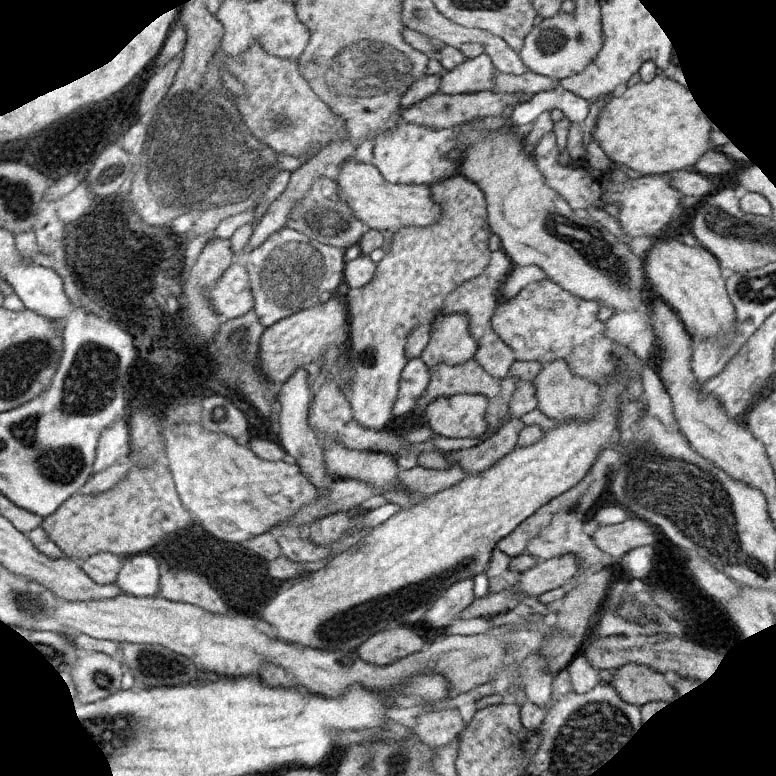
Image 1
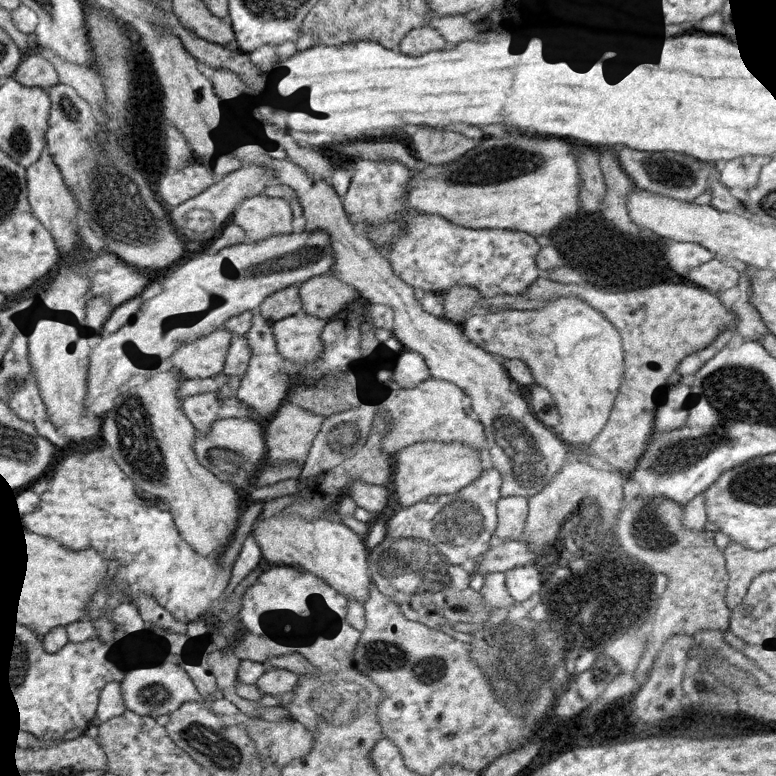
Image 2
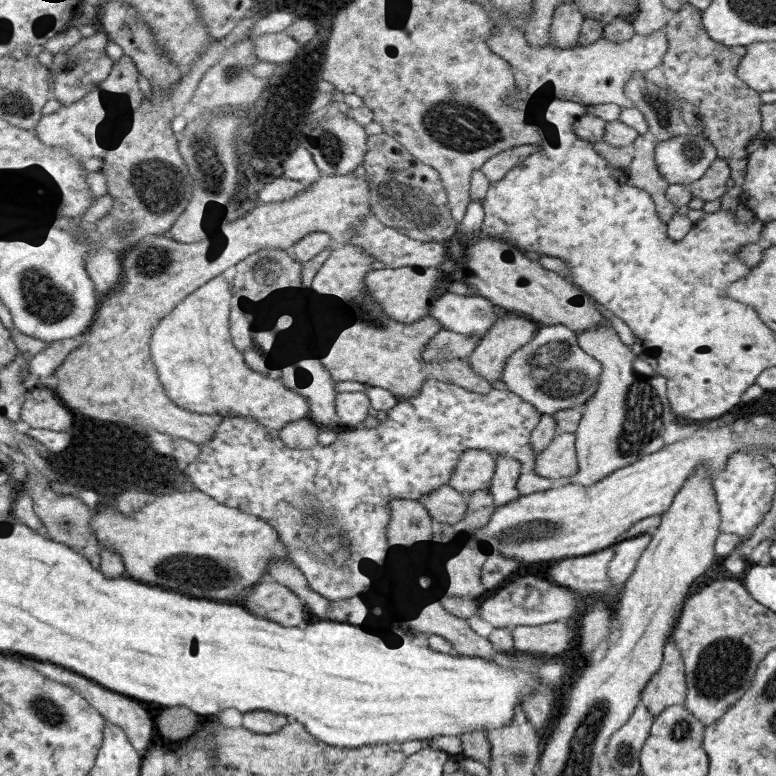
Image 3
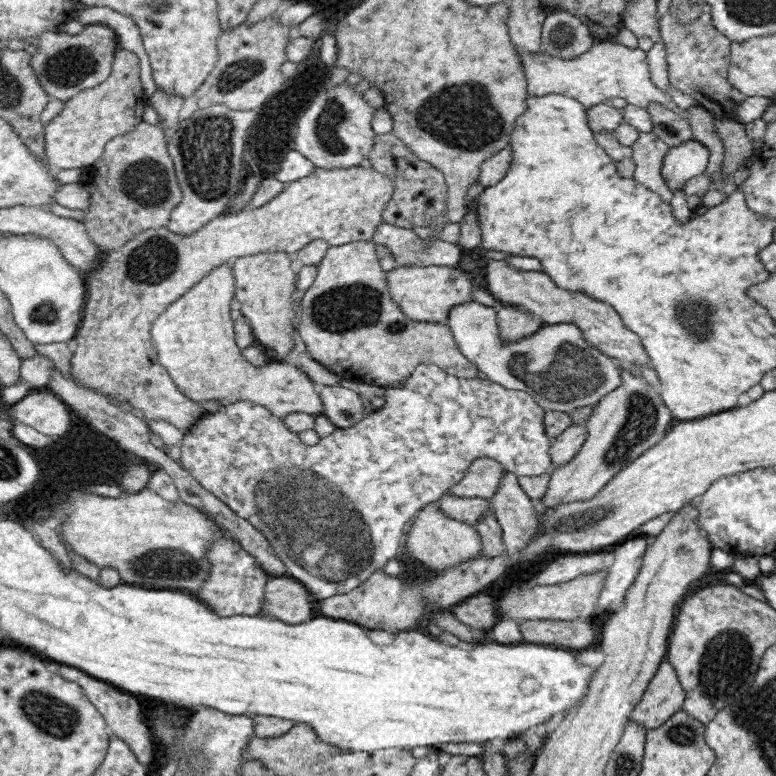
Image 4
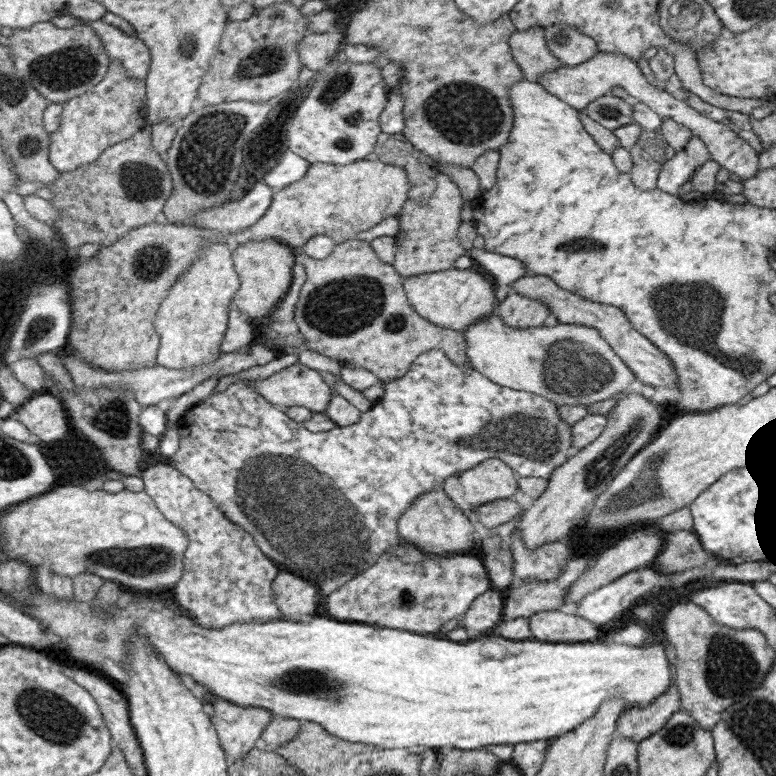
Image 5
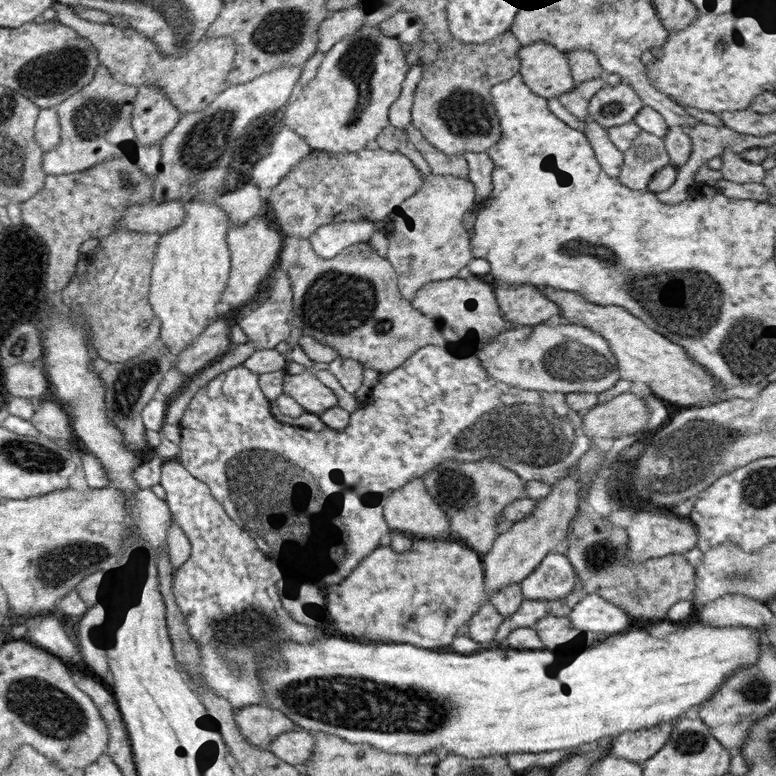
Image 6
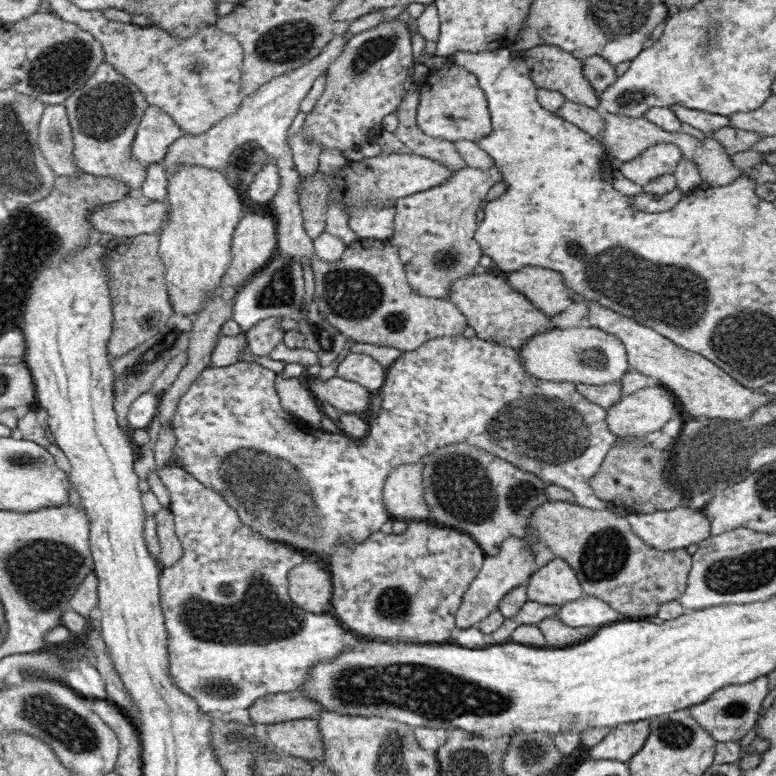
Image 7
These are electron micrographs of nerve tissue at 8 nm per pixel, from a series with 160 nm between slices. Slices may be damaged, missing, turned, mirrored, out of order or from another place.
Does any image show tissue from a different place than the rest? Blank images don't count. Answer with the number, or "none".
none

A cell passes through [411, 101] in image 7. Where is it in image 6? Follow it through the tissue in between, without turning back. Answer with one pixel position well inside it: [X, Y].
[441, 165]

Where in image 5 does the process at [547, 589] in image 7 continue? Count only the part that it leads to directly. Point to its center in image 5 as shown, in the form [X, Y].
[543, 565]

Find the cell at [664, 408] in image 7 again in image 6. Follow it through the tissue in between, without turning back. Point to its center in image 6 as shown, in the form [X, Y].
[623, 415]

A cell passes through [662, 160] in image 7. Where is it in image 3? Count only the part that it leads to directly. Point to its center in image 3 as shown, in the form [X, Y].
[641, 172]

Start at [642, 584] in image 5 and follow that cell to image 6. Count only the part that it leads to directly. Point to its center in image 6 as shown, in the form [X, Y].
[593, 613]

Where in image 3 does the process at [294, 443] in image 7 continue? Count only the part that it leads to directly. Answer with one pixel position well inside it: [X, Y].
[329, 504]

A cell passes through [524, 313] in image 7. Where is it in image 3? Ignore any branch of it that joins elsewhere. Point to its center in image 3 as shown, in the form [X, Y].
[405, 294]

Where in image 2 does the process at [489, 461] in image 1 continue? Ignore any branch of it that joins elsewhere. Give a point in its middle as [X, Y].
[281, 304]

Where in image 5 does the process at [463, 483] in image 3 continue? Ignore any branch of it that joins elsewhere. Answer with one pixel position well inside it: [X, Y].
[491, 480]

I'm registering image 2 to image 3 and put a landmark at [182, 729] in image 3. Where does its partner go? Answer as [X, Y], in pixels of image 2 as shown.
[498, 5]

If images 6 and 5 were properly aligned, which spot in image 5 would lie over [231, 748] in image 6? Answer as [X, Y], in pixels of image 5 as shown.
[230, 741]

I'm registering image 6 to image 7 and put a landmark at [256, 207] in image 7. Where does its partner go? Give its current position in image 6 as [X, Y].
[251, 201]

